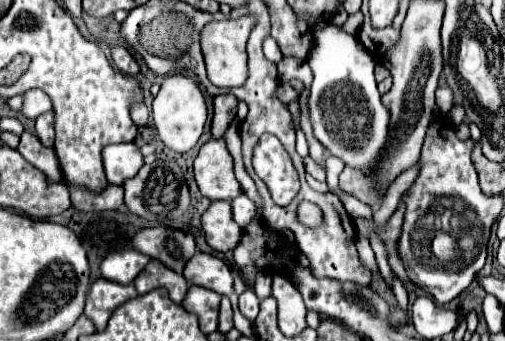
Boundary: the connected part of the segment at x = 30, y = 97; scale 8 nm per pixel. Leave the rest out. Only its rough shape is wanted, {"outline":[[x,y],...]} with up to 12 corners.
{"outline":[[27,90],[21,112],[35,120],[53,108],[41,90]]}

